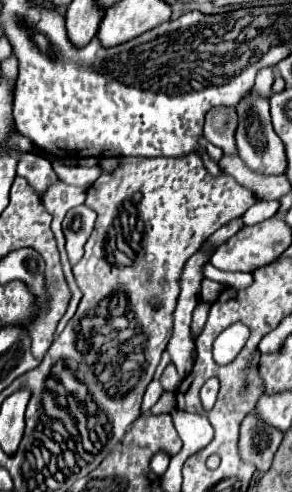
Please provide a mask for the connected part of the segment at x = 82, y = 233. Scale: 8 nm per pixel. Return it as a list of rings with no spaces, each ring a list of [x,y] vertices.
[[[79,205],[79,207],[73,207],[67,211],[65,219],[63,219],[63,233],[65,233],[65,239],[67,239],[67,255],[69,255],[69,261],[71,265],[77,265],[79,259],[83,257],[83,247],[93,231],[93,225],[95,225],[95,211],[85,207],[85,205]]]

